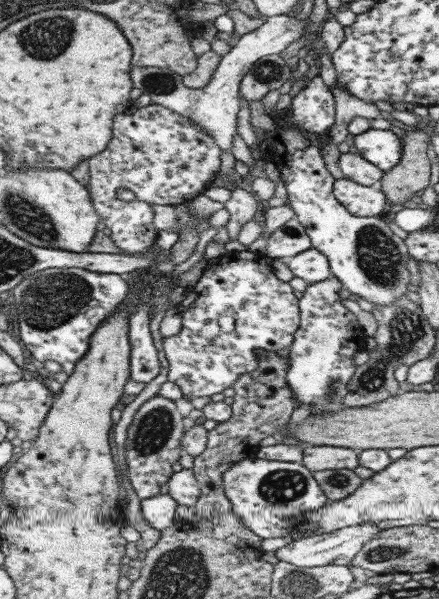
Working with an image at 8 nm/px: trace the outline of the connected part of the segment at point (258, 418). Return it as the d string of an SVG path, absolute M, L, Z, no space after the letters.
M258 351L257 359L258 364L254 370L241 374L232 383L234 395L230 404L230 416L207 431L205 449L193 457L190 469L199 484L199 497L192 507L198 520L208 520L212 514L231 511L231 504L223 491L222 473L231 464L245 459L248 448L256 448L262 438L284 427L292 410L299 406L285 379L289 369L287 357L280 357L274 351Z

